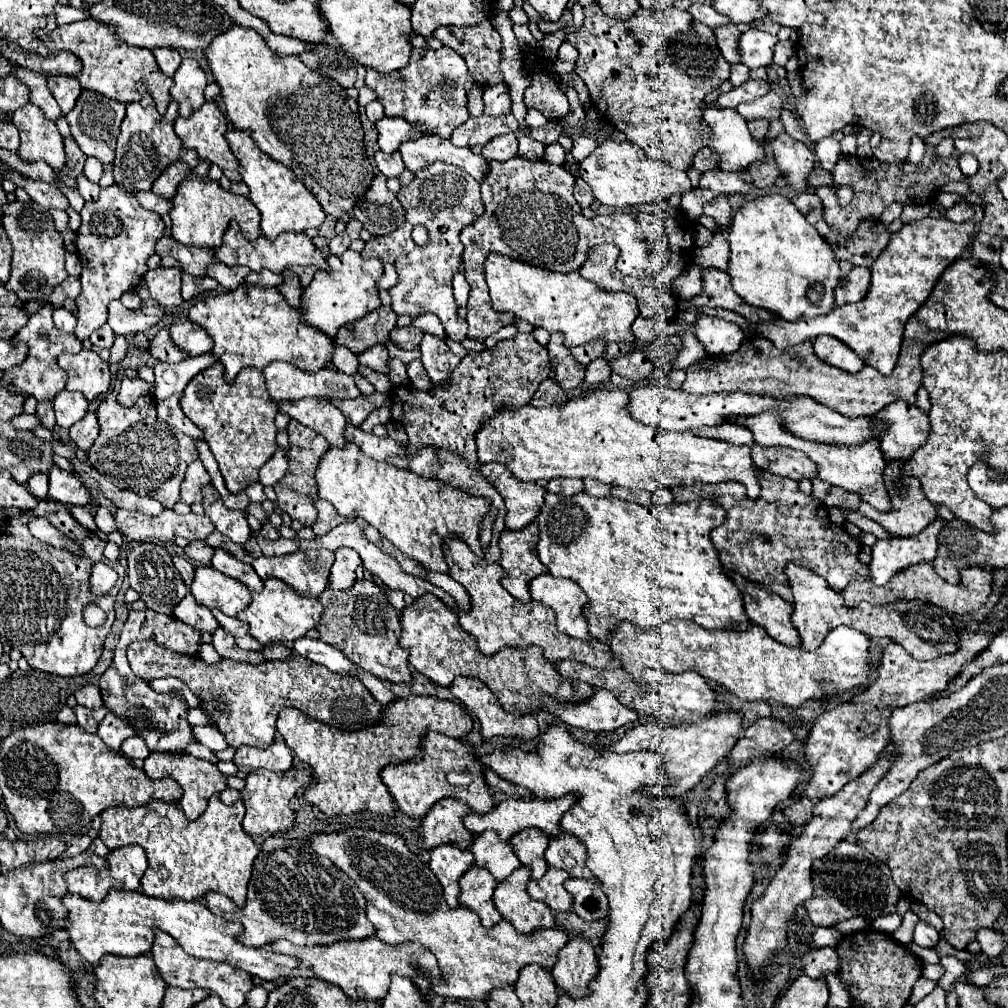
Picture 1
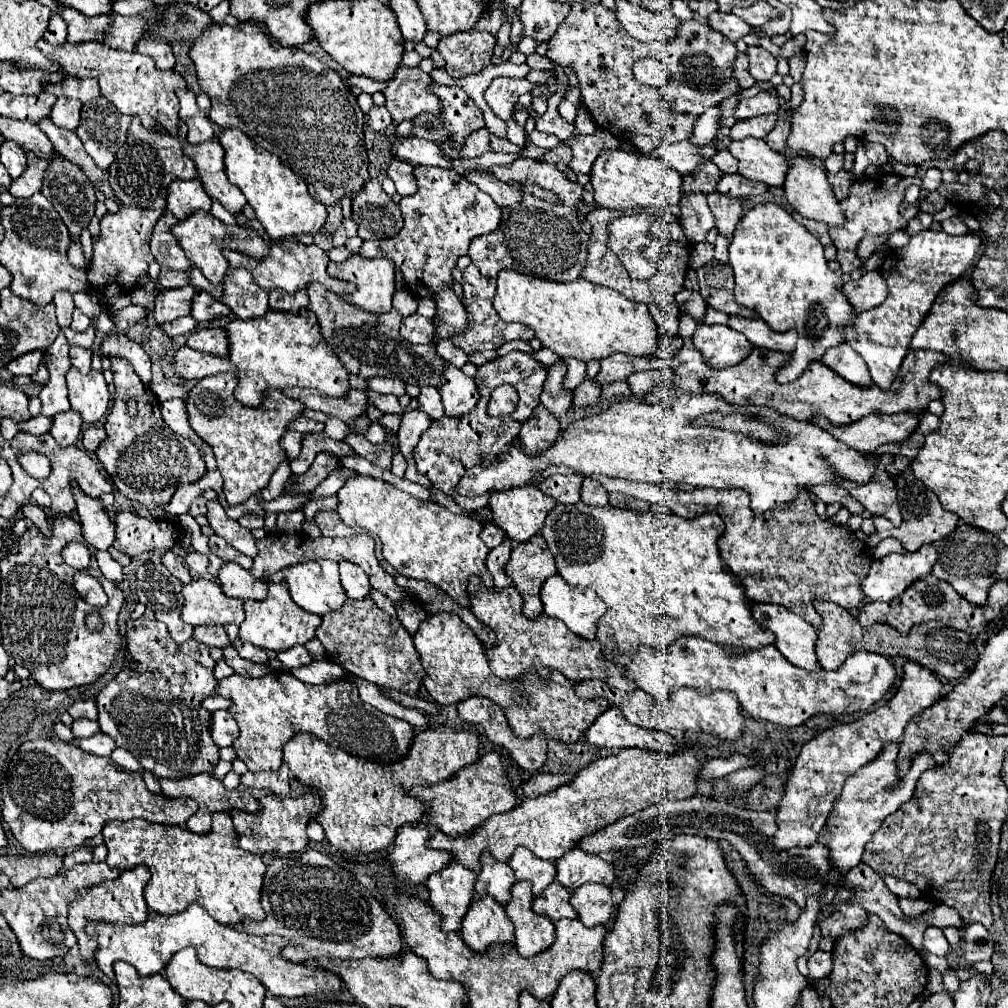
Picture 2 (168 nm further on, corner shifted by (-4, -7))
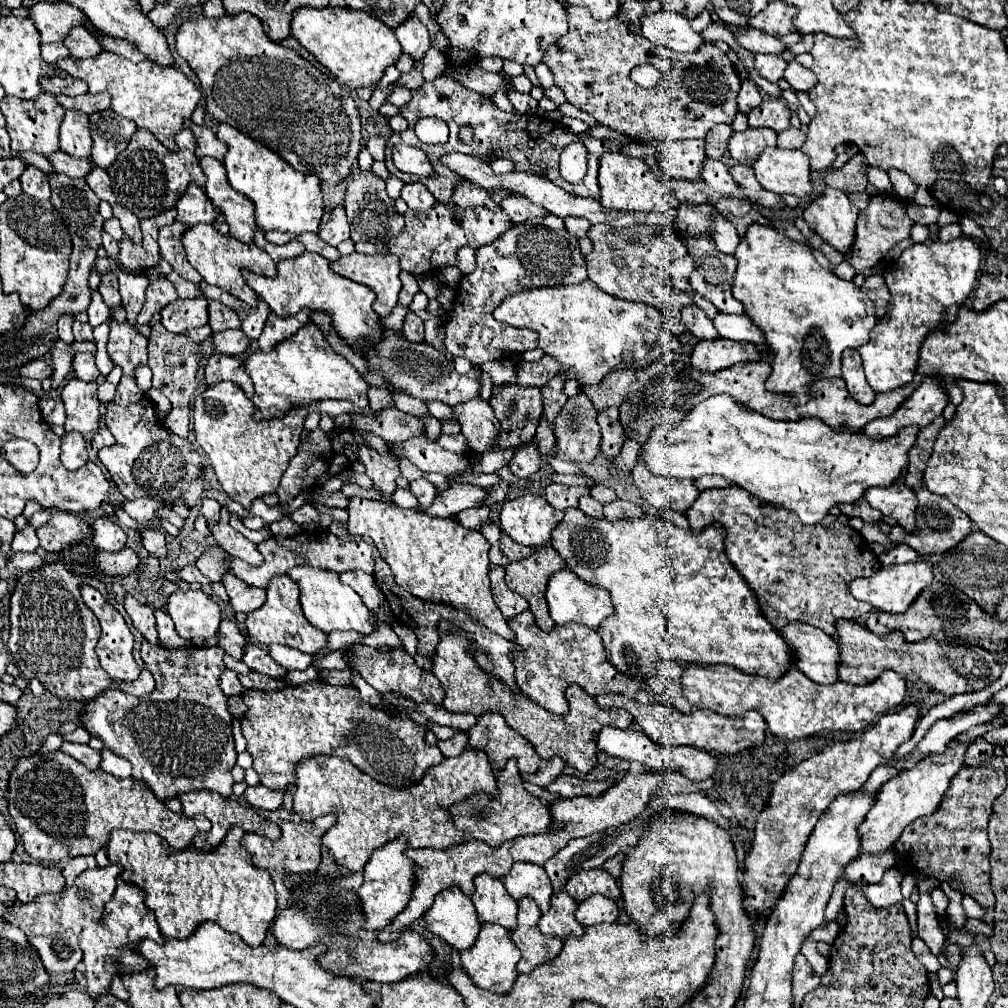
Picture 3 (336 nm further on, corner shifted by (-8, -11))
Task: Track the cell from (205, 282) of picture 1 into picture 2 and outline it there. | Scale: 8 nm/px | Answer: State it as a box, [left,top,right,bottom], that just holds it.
[192,289,230,323]

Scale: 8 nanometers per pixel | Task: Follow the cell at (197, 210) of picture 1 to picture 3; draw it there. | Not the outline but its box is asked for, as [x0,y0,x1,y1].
[182,225,276,307]

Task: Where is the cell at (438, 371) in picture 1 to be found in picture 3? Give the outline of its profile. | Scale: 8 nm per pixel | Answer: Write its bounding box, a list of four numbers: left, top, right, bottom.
[452,397,500,453]

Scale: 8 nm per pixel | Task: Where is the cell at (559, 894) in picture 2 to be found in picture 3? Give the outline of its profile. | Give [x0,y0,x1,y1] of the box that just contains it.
[538,891,584,939]

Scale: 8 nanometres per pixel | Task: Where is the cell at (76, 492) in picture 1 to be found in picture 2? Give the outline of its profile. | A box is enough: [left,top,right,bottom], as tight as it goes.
[70,483,114,549]

